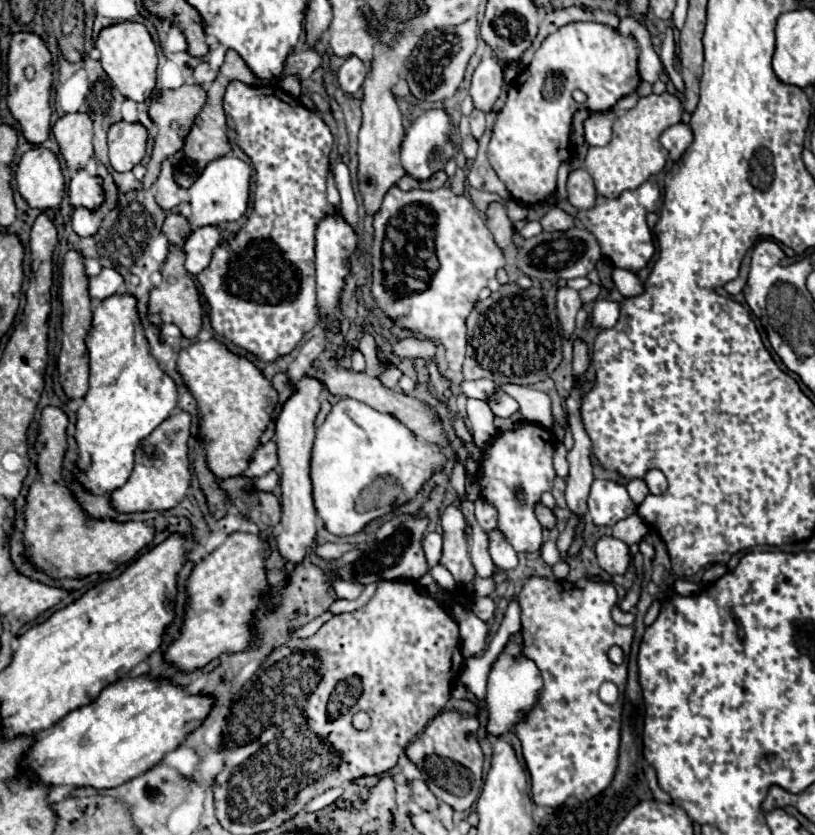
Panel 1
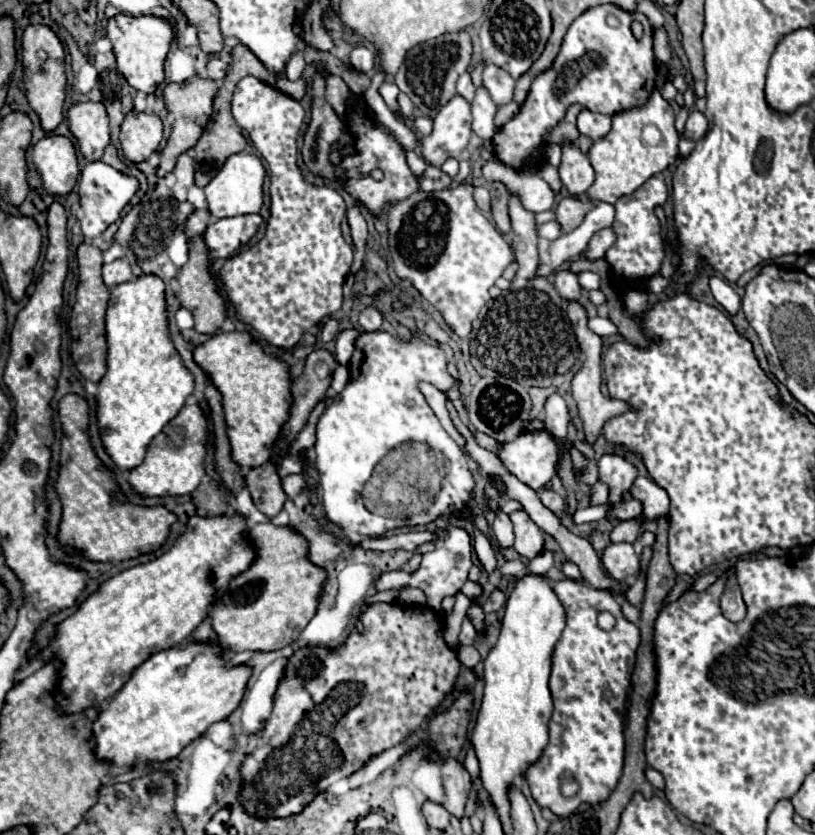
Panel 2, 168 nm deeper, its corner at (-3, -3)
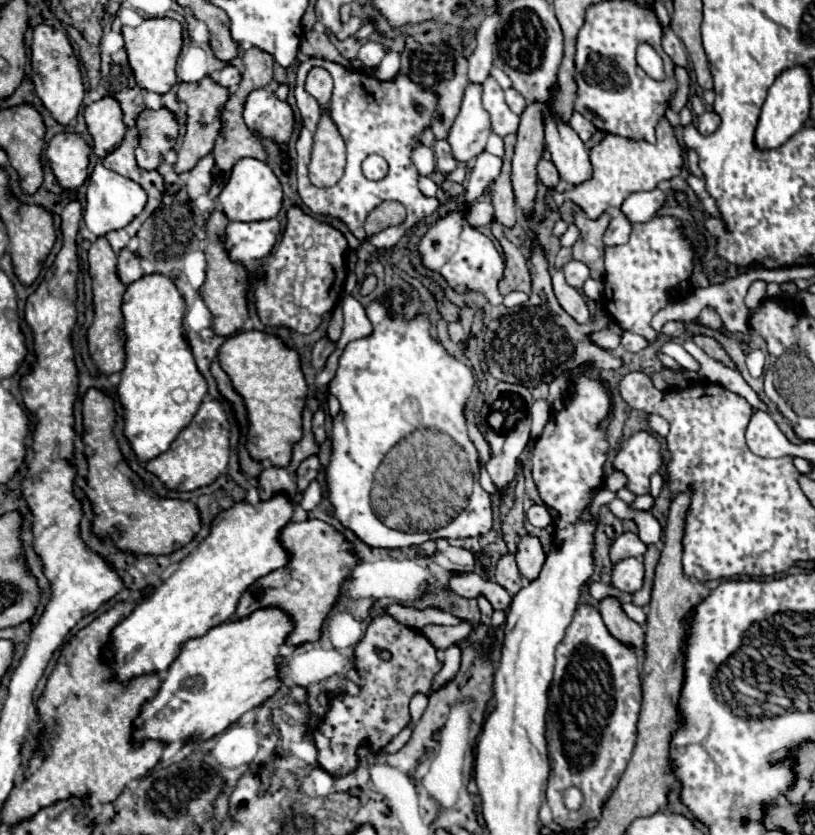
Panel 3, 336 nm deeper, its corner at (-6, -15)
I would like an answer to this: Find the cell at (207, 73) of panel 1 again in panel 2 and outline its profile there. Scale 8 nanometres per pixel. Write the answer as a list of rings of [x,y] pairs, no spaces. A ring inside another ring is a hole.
[[[211,58],[209,64],[207,64],[207,76],[211,80],[215,80],[215,82],[219,82],[219,80],[225,78],[225,70],[227,70],[227,64],[221,62],[219,58]]]

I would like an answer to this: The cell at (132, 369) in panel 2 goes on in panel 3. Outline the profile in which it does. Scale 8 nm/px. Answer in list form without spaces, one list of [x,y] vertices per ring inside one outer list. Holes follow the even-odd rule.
[[[148,274],[136,280],[124,294],[122,312],[128,338],[118,396],[126,410],[124,434],[142,462],[148,462],[170,448],[208,394],[208,382],[198,370],[192,348],[184,336],[184,310],[184,296],[176,284],[162,274]]]

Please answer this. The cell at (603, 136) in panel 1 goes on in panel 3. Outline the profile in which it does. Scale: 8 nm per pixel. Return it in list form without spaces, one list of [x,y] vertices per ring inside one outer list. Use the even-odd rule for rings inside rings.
[[[574,112],[572,114],[572,118],[570,118],[570,126],[578,132],[578,136],[586,142],[586,140],[590,140],[590,136],[596,132],[596,128],[592,126],[592,122],[588,122],[582,114],[578,114],[578,112]]]

